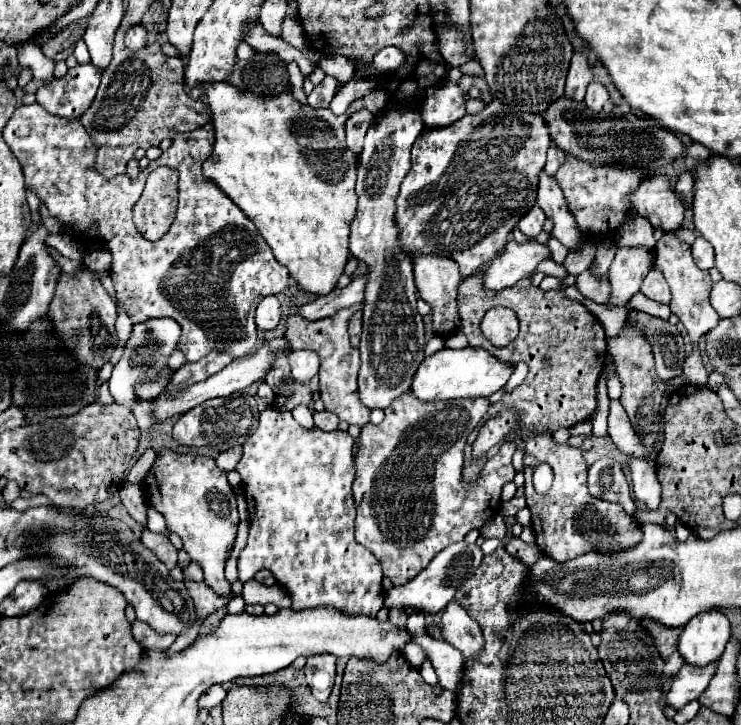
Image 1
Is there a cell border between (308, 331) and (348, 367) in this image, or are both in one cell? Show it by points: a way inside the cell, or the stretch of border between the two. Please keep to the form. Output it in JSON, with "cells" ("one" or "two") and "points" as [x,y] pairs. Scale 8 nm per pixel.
{"cells":"one","points":[[322,324],[341,349],[334,366]]}

